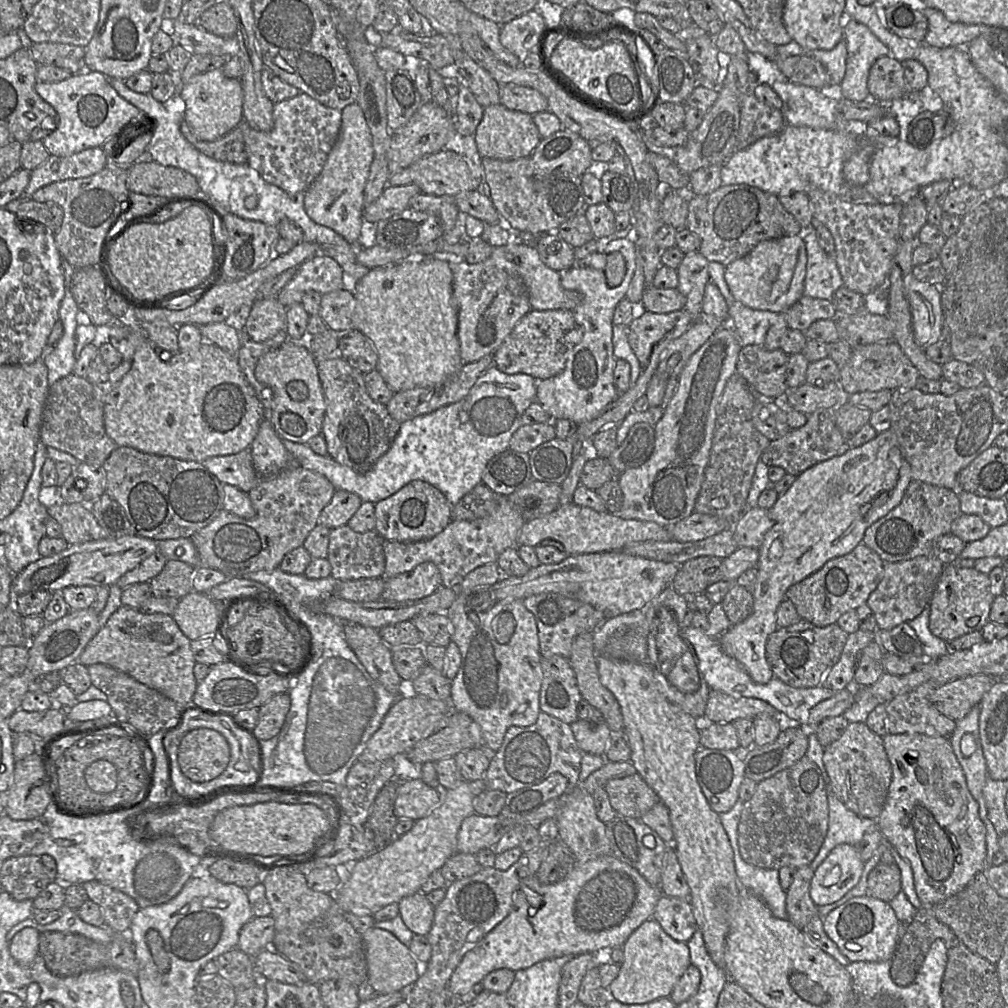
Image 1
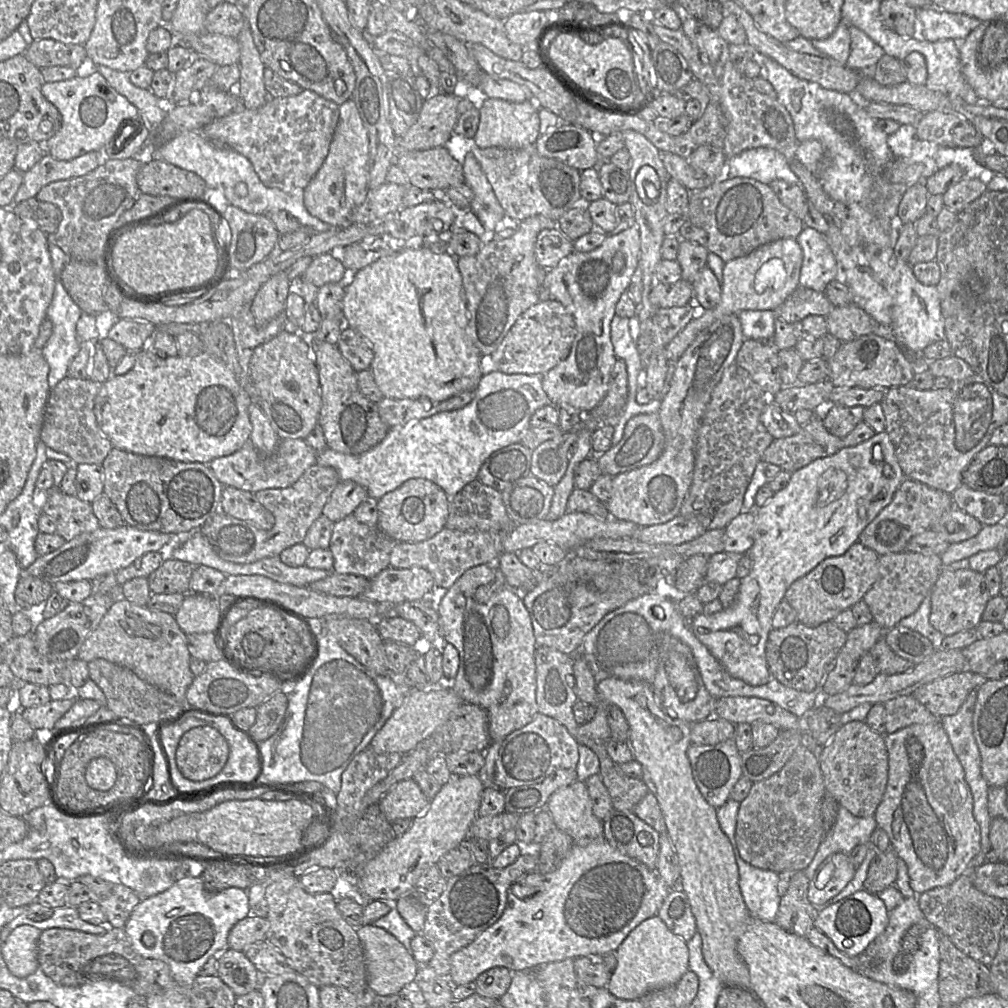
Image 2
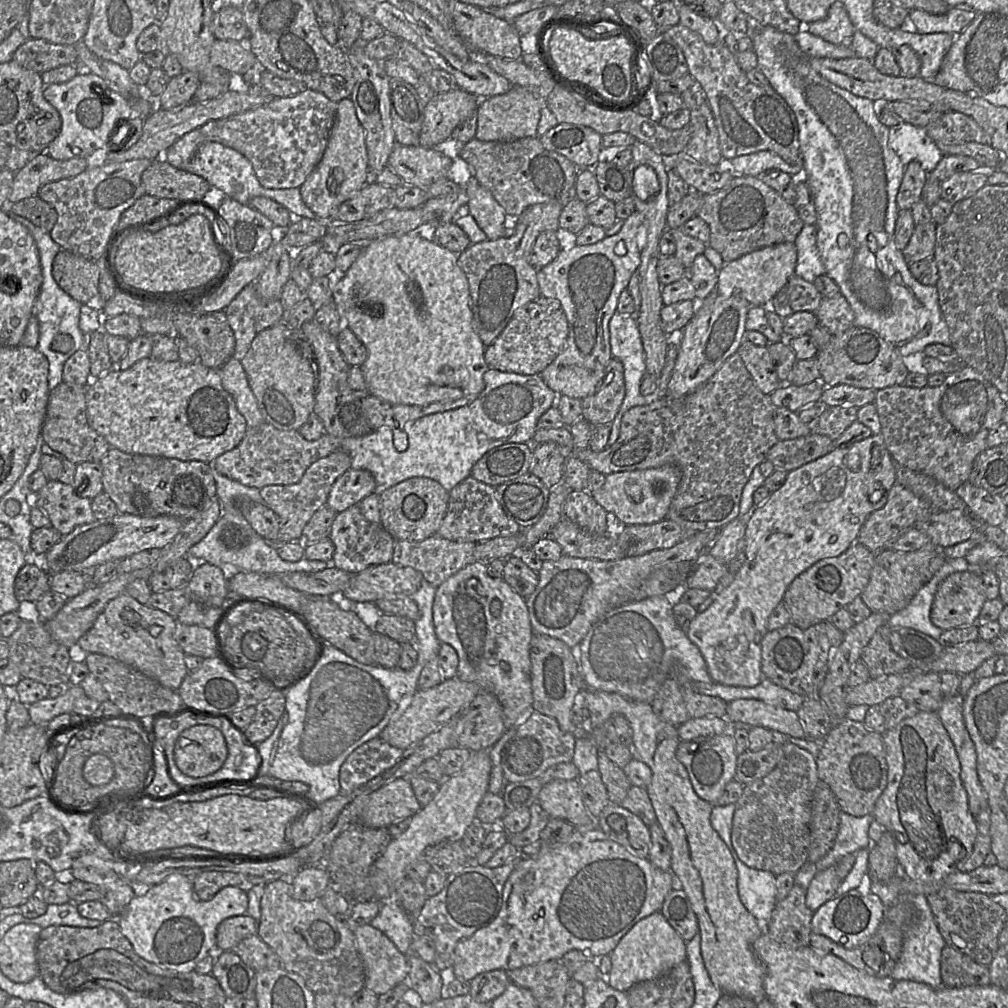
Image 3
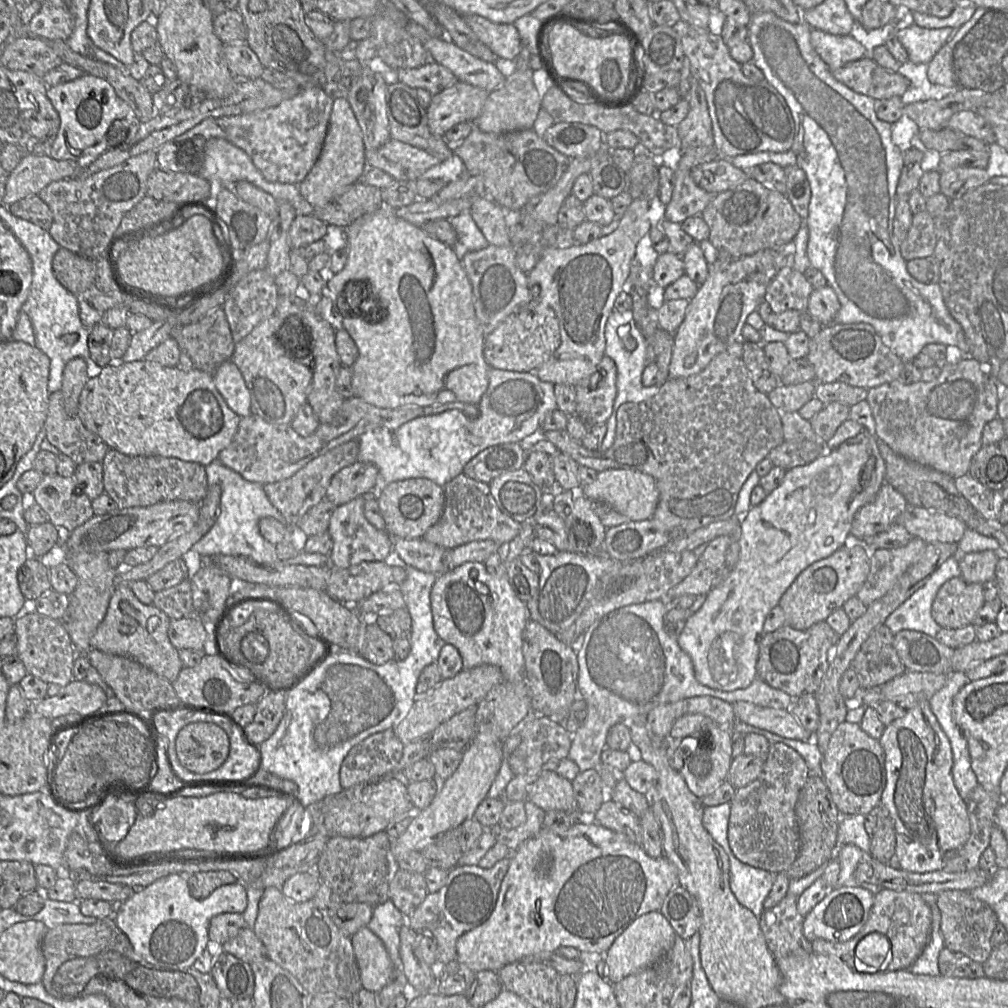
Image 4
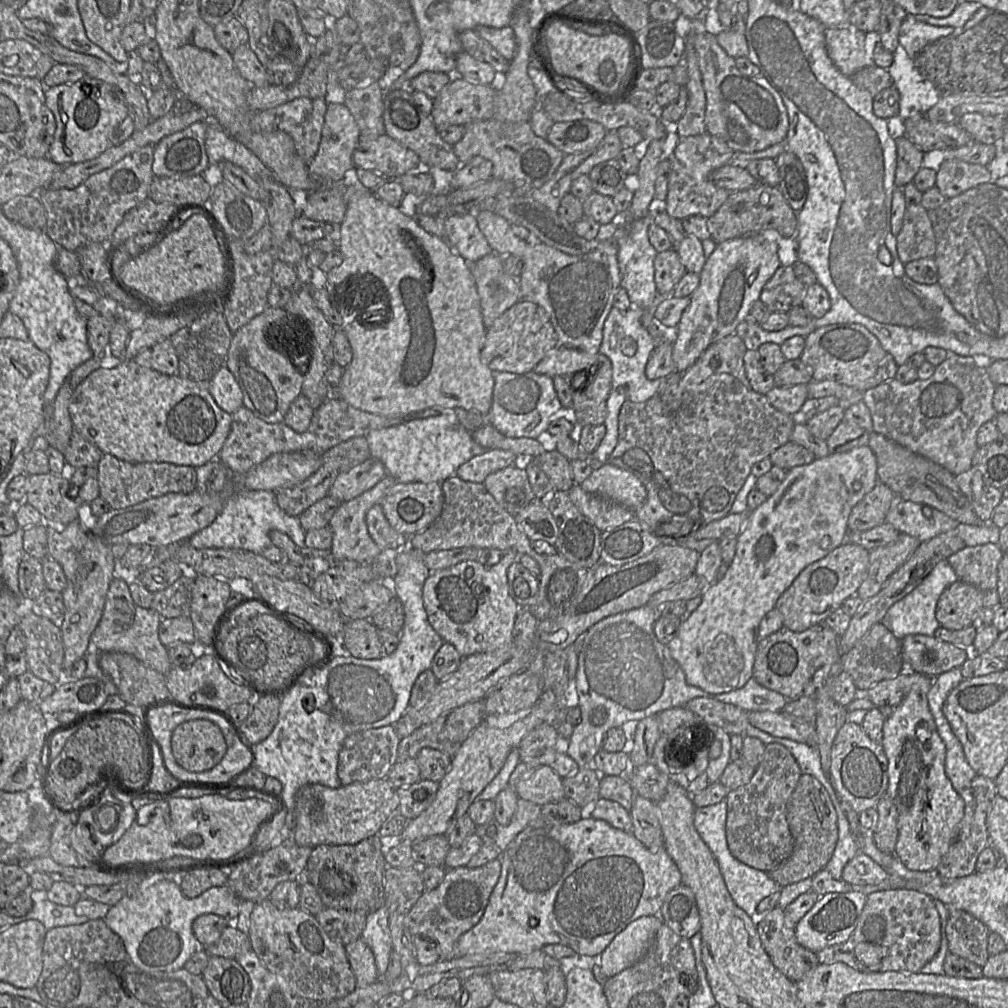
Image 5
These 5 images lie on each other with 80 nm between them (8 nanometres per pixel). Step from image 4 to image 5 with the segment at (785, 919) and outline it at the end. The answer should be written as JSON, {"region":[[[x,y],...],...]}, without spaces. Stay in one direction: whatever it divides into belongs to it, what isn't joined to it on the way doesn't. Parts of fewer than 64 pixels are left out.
{"region":[[[777,906],[758,917],[757,931],[774,966],[791,981],[798,982],[820,964],[816,953],[797,942],[795,929],[785,925],[784,909]]]}

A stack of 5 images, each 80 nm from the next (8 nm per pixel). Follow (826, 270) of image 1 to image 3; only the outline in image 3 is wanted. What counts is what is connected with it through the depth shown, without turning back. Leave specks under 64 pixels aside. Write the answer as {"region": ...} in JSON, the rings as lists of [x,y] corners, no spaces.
{"region":[[[804,224],[793,243],[797,250],[795,274],[813,283],[818,276],[826,273],[817,247],[816,225]]]}

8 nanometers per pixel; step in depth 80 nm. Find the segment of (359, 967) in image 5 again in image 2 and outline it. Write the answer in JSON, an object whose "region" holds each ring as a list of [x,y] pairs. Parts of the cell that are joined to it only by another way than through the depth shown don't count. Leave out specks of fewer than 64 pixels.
{"region":[[[372,924],[361,926],[356,932],[363,948],[367,985],[378,997],[401,994],[413,986],[419,964],[408,949],[391,933]]]}

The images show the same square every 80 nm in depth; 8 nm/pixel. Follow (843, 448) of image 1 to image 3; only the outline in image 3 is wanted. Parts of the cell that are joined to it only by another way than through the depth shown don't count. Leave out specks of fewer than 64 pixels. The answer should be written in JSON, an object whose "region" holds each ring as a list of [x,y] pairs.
{"region":[[[814,430],[806,436],[779,440],[766,454],[775,469],[787,472],[814,461],[834,449],[833,440]]]}

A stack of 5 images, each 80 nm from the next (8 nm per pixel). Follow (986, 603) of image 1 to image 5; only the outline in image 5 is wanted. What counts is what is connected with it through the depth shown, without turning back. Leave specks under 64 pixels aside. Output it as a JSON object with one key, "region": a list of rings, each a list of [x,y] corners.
{"region":[[[960,580],[941,594],[936,606],[936,619],[948,630],[962,630],[972,625],[983,607],[983,592]]]}

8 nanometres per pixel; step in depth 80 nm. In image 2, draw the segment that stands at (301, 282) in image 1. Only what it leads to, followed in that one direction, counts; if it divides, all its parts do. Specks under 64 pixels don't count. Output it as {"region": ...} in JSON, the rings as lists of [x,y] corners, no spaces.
{"region":[[[325,253],[314,257],[301,277],[320,288],[327,283],[339,283],[344,274],[341,261],[331,253]]]}

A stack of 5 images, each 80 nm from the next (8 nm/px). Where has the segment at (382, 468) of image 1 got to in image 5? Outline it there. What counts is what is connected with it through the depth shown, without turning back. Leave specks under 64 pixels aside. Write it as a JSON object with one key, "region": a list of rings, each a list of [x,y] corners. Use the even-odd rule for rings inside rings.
{"region":[[[534,371],[522,374],[494,372],[494,379],[492,404],[486,414],[486,422],[507,437],[533,438],[543,443],[547,438],[550,422],[565,413],[557,397],[553,379]],[[443,413],[439,414],[436,416],[430,416],[430,417],[425,417],[425,418],[417,418],[417,419],[411,419],[409,421],[400,423],[398,425],[386,427],[386,428],[381,428],[381,429],[375,429],[371,430],[366,434],[366,439],[368,442],[369,450],[371,457],[379,459],[385,466],[386,469],[386,475],[391,476],[396,482],[398,483],[407,483],[407,482],[437,482],[441,483],[446,480],[447,478],[453,476],[456,474],[457,469],[470,460],[472,457],[482,454],[488,450],[493,450],[493,449],[485,449],[482,446],[480,446],[478,443],[474,441],[472,438],[471,432],[468,431],[458,420],[457,416],[455,413]]]}

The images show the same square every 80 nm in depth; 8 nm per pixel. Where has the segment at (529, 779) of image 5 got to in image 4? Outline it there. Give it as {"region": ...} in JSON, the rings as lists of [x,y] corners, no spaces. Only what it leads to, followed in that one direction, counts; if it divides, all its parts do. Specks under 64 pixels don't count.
{"region":[[[546,771],[527,787],[527,800],[545,812],[577,812],[578,805],[571,782],[552,771]]]}

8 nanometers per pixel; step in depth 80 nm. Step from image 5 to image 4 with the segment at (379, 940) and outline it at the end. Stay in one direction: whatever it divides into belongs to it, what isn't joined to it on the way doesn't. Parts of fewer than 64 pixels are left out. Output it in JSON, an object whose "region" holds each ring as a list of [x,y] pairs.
{"region":[[[388,899],[374,906],[372,918],[366,926],[382,940],[394,967],[401,961],[399,933],[405,924],[407,917]]]}

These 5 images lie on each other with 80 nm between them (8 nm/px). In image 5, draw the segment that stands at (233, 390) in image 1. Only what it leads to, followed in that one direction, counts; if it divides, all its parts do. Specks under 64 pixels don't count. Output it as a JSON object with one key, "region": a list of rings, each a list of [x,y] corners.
{"region":[[[134,360],[121,361],[112,367],[100,366],[91,372],[73,389],[68,411],[74,430],[103,454],[131,463],[166,462],[194,468],[218,457],[232,422],[231,414],[216,404],[205,384],[159,373]]]}

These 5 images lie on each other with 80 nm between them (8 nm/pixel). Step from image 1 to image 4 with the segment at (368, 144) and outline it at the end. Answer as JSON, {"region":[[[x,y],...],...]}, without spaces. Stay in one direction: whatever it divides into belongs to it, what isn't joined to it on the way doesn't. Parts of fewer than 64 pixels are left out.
{"region":[[[335,98],[321,154],[298,185],[300,193],[314,208],[324,207],[360,181],[367,169],[362,130],[356,116],[347,98]]]}

